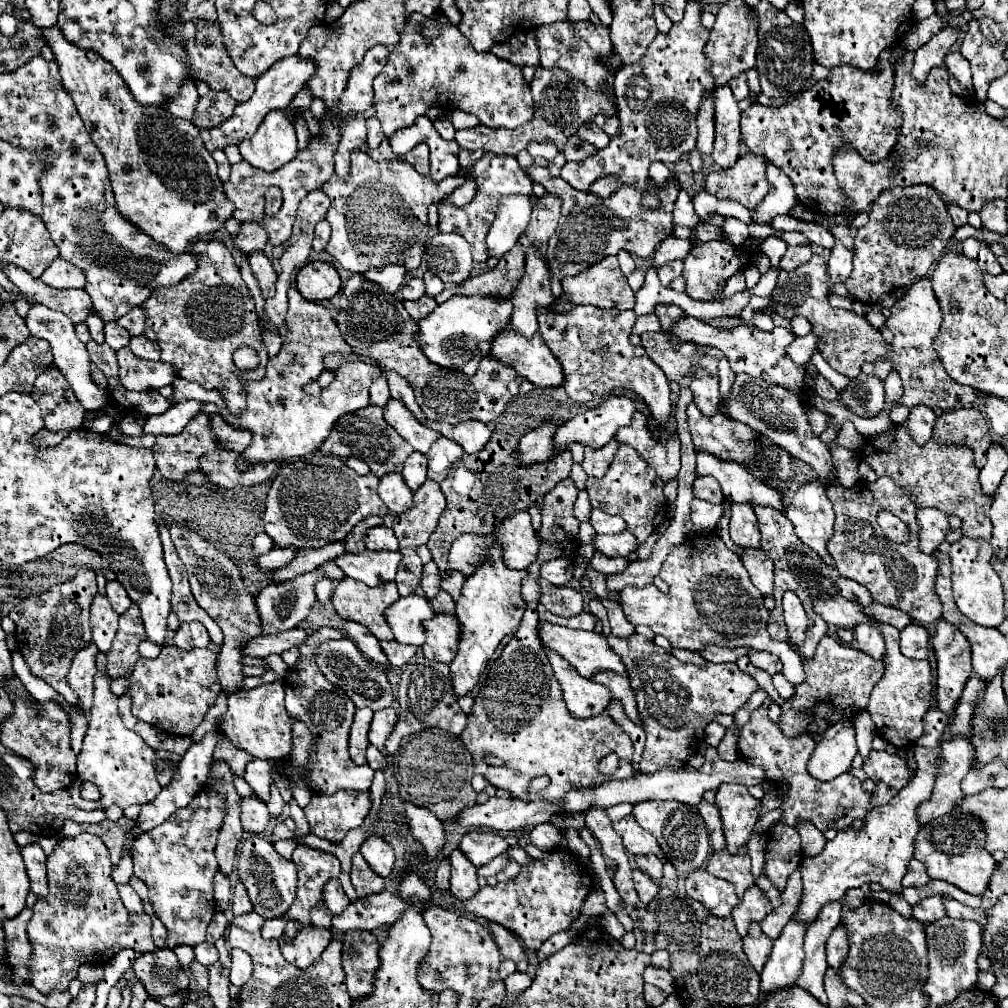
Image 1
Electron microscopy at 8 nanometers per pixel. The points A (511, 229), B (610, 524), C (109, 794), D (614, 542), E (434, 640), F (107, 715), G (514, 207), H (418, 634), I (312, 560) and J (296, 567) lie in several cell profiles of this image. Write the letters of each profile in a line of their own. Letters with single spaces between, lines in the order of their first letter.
A G
B
C F
D
E
H
I J

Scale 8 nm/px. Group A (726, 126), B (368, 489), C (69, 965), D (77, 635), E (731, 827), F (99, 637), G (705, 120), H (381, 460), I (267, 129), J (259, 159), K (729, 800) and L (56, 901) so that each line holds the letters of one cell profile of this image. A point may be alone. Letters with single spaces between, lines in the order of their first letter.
A
B
C L
D
E K
F
G
H
I J

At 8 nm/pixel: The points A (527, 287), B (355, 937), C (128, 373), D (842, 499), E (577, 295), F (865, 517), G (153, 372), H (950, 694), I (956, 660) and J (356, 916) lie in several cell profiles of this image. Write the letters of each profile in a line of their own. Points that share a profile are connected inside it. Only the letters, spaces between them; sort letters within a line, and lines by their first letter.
A
B
C G
D F
E
H I
J

